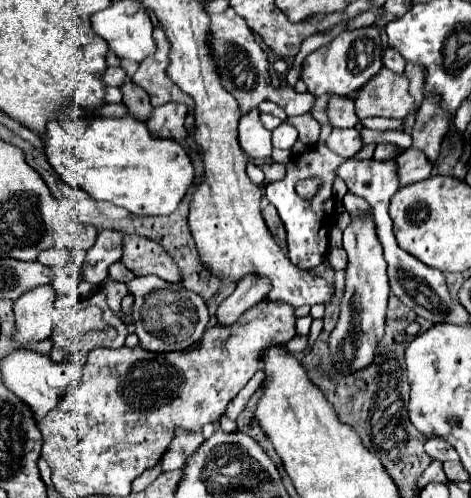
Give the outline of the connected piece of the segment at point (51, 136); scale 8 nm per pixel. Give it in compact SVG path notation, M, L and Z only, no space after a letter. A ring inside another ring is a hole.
M63 118L49 120L43 134L45 154L59 180L75 190L87 192L93 200L113 202L139 216L171 214L193 180L189 154L175 140L153 138L147 124L133 118Z

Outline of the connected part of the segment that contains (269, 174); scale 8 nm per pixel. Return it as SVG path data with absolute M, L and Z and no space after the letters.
M255 160L255 164L265 172L265 184L281 180L285 176L285 164L277 164L273 160Z

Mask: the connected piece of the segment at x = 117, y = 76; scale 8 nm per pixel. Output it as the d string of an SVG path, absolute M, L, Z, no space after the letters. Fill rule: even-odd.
M109 66L105 72L103 72L103 82L107 86L121 86L121 82L127 78L125 70L119 68L119 66Z

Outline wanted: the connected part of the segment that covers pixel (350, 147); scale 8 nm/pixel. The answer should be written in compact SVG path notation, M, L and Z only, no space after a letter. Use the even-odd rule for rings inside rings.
M333 128L333 132L327 138L327 146L343 156L343 158L353 158L355 154L359 154L359 150L363 148L359 130L341 130L341 128Z

